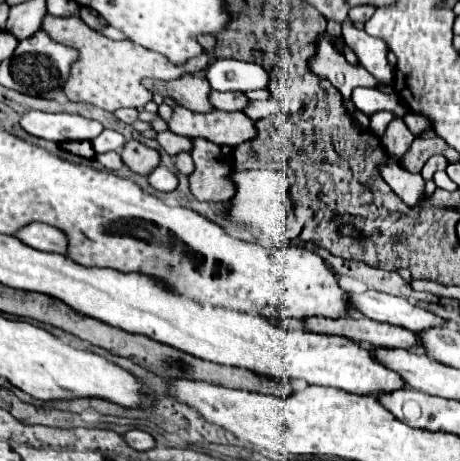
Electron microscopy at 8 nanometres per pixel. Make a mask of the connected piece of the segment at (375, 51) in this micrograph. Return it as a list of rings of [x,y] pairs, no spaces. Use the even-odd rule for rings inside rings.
[[[349,20],[343,22],[343,38],[347,46],[357,54],[365,70],[369,70],[381,82],[393,80],[393,74],[391,74],[393,68],[387,62],[389,48],[381,38],[373,38],[365,34],[365,30],[357,30]]]

